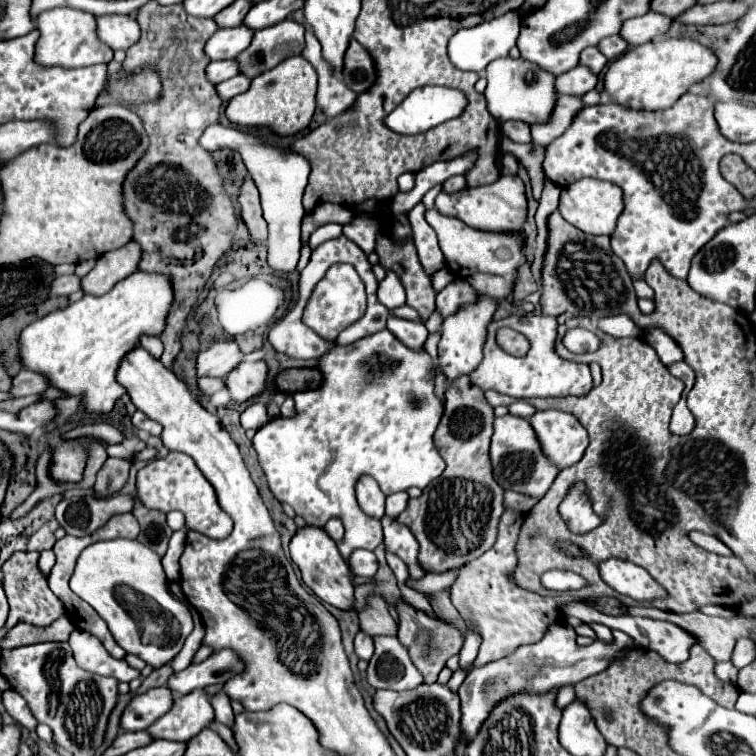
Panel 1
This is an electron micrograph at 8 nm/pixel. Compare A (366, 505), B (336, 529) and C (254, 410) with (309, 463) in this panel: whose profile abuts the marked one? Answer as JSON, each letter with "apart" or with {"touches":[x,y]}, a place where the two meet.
{"A":{"touches":[356,496]},"B":{"touches":[342,525]},"C":{"touches":[263,425]}}

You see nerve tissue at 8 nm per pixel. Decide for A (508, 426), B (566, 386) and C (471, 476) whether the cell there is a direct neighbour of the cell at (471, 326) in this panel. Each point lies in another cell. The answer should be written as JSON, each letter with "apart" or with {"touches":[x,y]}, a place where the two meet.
{"A":"apart","B":{"touches":[482,348]},"C":{"touches":[458,378]}}

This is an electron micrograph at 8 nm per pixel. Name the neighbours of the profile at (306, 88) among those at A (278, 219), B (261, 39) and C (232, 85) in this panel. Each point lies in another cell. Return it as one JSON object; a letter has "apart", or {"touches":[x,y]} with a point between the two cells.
{"A":{"touches":[239,126]},"B":{"touches":[276,65]},"C":{"touches":[240,93]}}

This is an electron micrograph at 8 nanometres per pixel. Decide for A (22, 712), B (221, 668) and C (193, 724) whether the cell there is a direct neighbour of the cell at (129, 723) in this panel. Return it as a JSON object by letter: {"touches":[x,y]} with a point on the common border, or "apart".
{"A":"apart","B":{"touches":[170,689]},"C":{"touches":[164,714]}}

